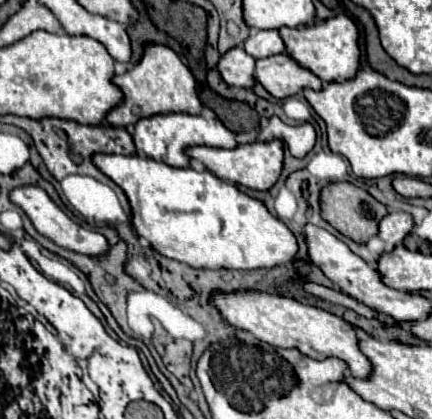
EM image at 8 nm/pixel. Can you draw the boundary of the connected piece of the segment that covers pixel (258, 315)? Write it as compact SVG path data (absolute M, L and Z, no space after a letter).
M233 290L233 292L213 292L209 296L209 304L223 316L227 324L233 328L251 332L261 342L267 342L277 348L299 348L301 354L311 358L341 358L349 374L355 378L367 378L371 374L371 362L365 354L359 352L357 334L347 328L347 322L327 310L307 306L297 302L295 298L287 298L281 294L269 294L261 290Z

